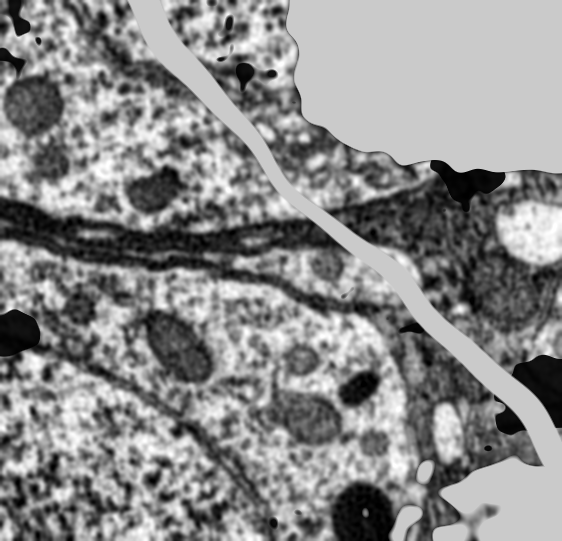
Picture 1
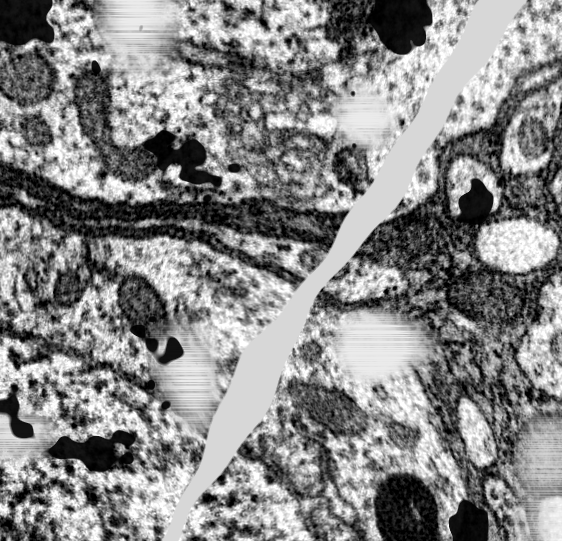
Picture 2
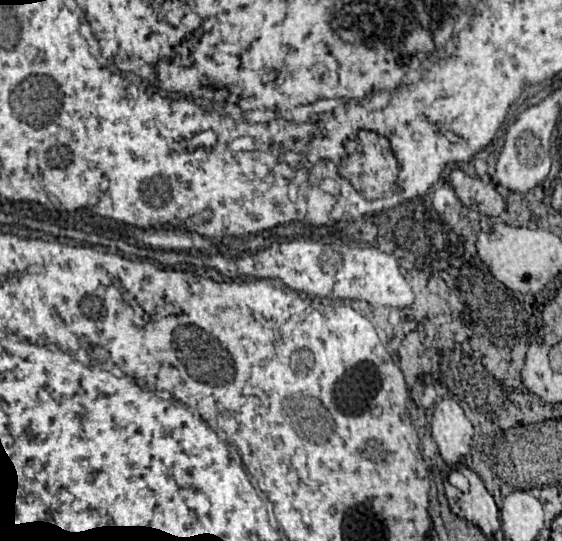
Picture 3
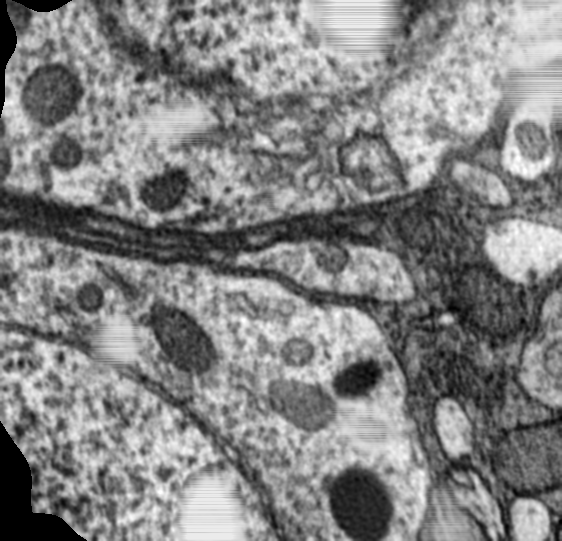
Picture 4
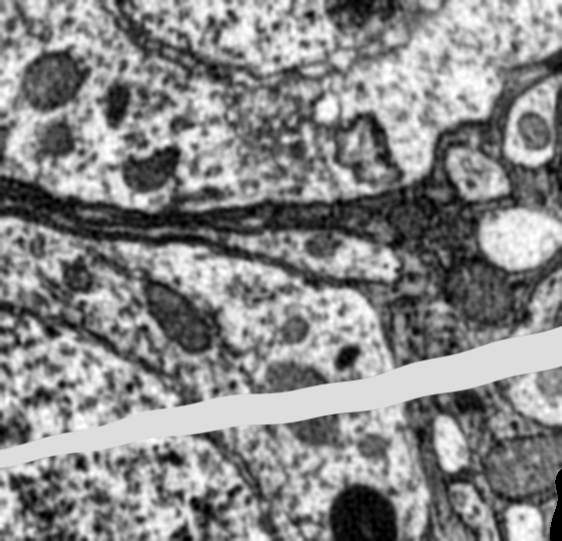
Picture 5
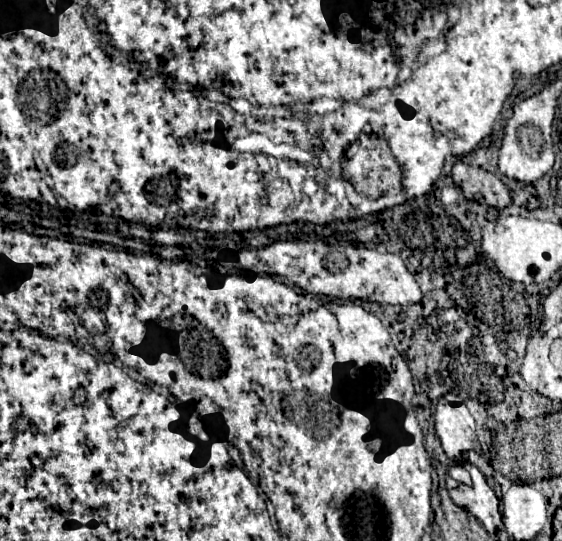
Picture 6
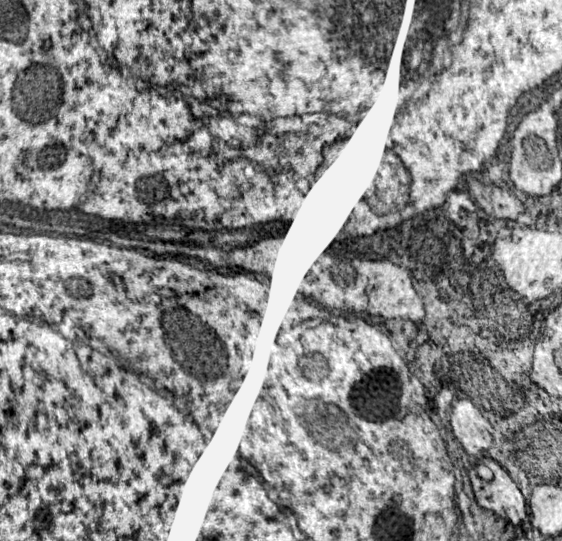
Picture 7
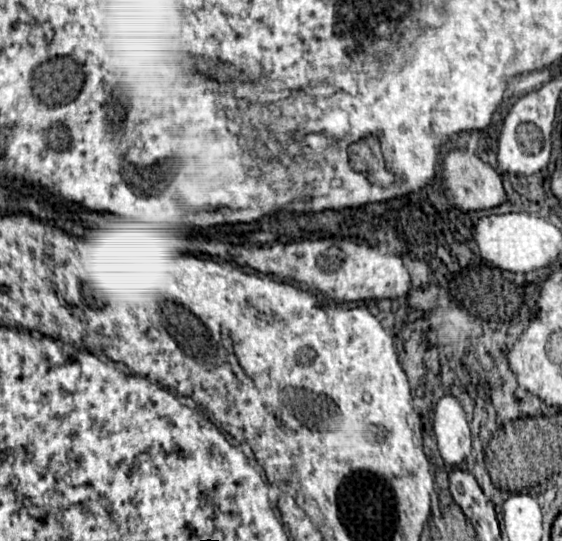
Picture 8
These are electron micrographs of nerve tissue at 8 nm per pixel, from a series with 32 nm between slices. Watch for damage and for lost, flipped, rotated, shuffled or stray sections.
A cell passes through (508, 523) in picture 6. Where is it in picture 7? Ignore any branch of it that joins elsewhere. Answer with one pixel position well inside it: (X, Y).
(550, 508)

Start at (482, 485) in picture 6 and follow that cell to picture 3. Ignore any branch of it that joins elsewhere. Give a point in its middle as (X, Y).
(478, 507)

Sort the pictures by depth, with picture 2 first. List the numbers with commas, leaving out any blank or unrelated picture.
2, 8, 5, 1, 4, 6, 3, 7

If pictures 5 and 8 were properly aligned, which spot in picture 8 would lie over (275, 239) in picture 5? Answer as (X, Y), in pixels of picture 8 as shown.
(286, 255)

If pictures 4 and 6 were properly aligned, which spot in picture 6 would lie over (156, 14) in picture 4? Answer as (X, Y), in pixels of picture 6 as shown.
(150, 18)

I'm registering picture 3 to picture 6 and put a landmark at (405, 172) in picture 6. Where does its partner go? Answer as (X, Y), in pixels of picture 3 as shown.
(403, 172)

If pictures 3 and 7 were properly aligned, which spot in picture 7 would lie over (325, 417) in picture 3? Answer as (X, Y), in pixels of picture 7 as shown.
(347, 422)

